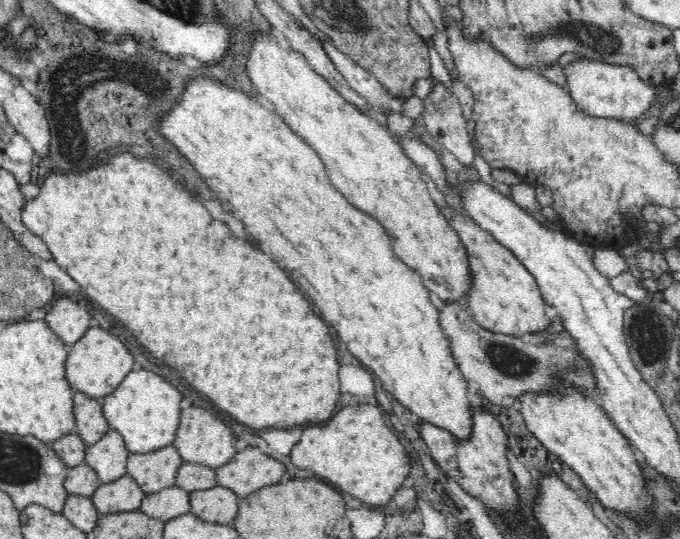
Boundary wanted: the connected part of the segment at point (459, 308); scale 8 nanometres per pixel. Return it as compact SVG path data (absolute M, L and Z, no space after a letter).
M458 303L443 304L438 309L440 328L450 341L458 369L490 403L508 409L526 394L559 395L560 385L593 398L596 395L591 361L580 353L578 347L566 349L556 344L524 343L519 338L488 331L480 327L465 306Z

